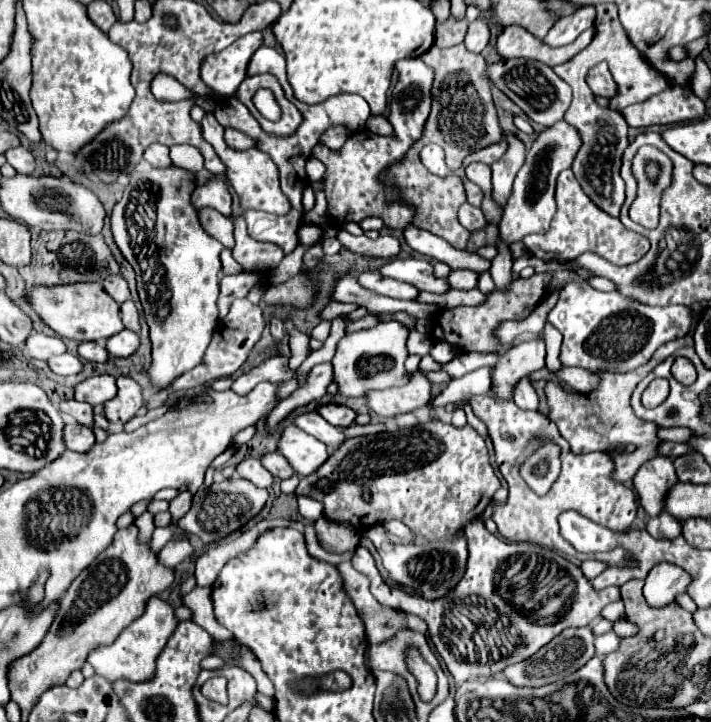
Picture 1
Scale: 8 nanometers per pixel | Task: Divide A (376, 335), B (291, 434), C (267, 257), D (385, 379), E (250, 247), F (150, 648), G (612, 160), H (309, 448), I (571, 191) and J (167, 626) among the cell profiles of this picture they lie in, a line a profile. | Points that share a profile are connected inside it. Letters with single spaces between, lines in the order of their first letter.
A D
B H
C E
F J
G
I

